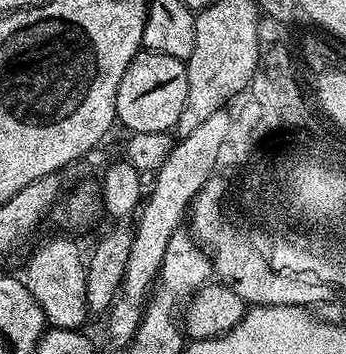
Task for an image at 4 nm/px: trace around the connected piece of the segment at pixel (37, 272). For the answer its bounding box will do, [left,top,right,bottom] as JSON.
[22,236,90,330]

